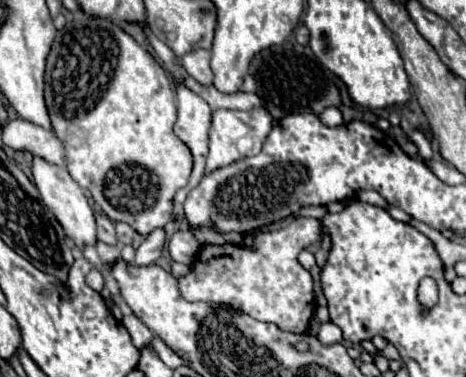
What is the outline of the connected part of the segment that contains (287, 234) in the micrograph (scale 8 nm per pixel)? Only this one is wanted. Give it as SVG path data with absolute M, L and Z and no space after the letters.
M297 217L289 227L279 229L275 233L257 231L255 233L255 249L245 249L241 245L205 245L193 261L189 275L179 279L179 291L187 301L209 301L217 305L229 305L241 313L251 315L257 321L269 321L283 331L291 333L305 333L309 327L309 319L315 311L315 295L313 295L313 279L309 271L305 271L297 255L309 245L321 241L323 227L319 219Z

